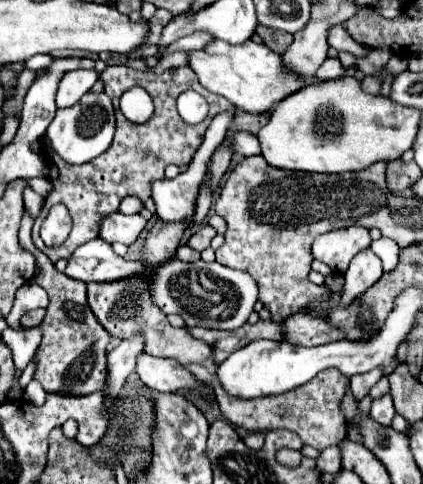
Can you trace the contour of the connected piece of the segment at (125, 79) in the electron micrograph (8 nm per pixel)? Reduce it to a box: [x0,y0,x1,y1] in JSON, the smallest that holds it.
[32,66,232,262]

